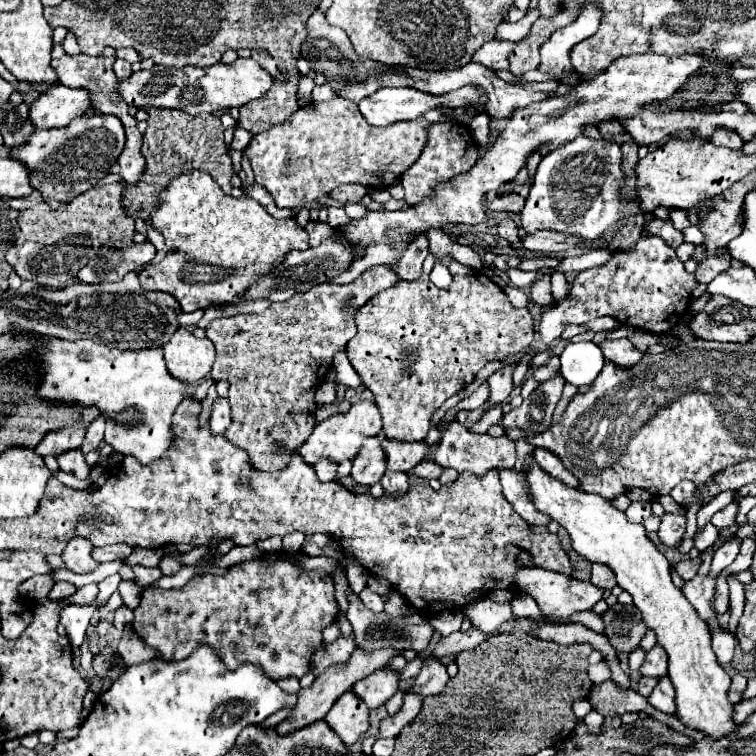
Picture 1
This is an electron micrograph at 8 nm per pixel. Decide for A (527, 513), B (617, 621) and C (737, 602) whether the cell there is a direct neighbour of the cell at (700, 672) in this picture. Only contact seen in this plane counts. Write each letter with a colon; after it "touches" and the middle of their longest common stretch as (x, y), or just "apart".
A: touches (531, 498)
B: touches (641, 615)
C: apart

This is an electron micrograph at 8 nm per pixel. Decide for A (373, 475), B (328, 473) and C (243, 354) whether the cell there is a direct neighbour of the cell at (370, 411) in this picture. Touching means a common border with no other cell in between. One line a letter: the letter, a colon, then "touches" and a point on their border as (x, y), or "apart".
A: touches (363, 440)
B: touches (325, 457)
C: touches (307, 437)

